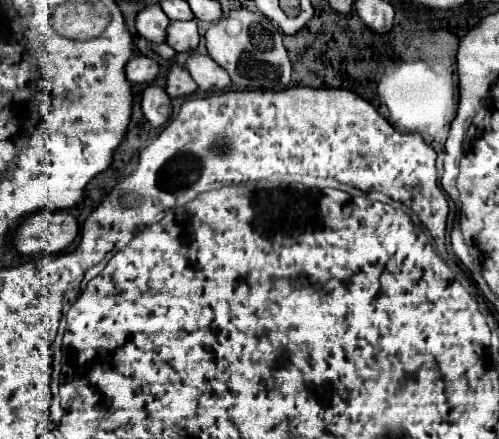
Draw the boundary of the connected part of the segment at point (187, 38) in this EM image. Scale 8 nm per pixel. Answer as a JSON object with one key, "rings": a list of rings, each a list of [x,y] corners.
{"rings":[[[173,21],[169,25],[169,37],[167,37],[167,45],[173,47],[177,53],[191,53],[197,49],[199,45],[199,31],[197,31],[197,23],[193,21]]]}

